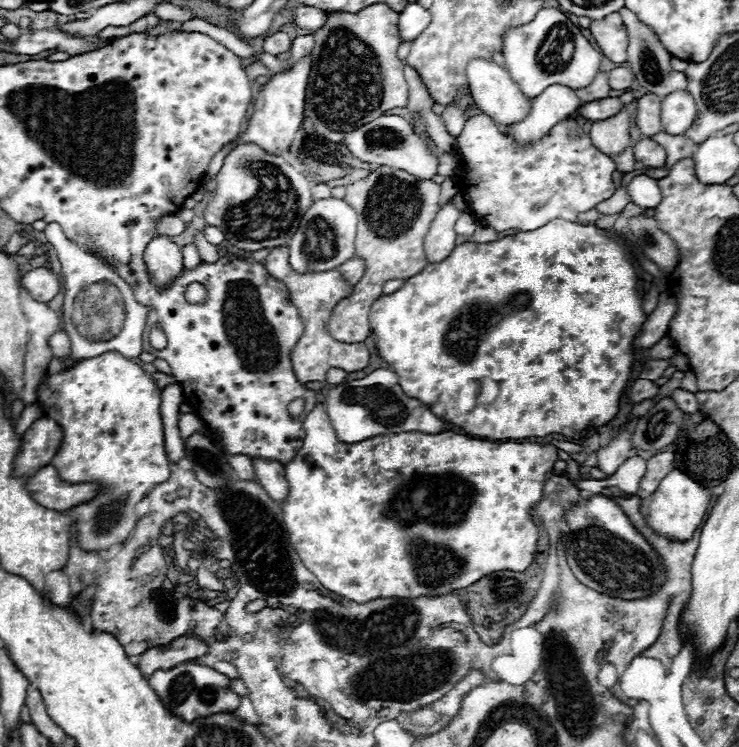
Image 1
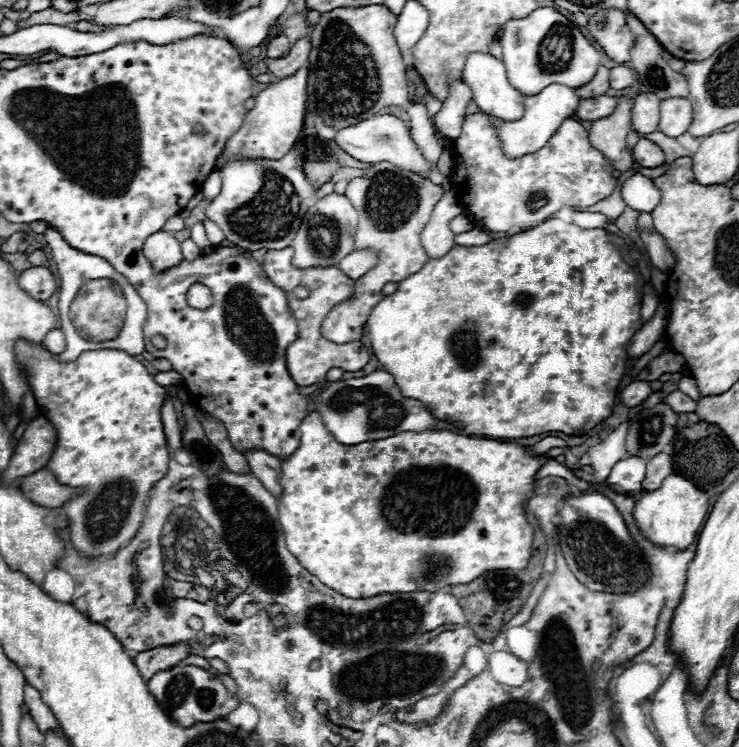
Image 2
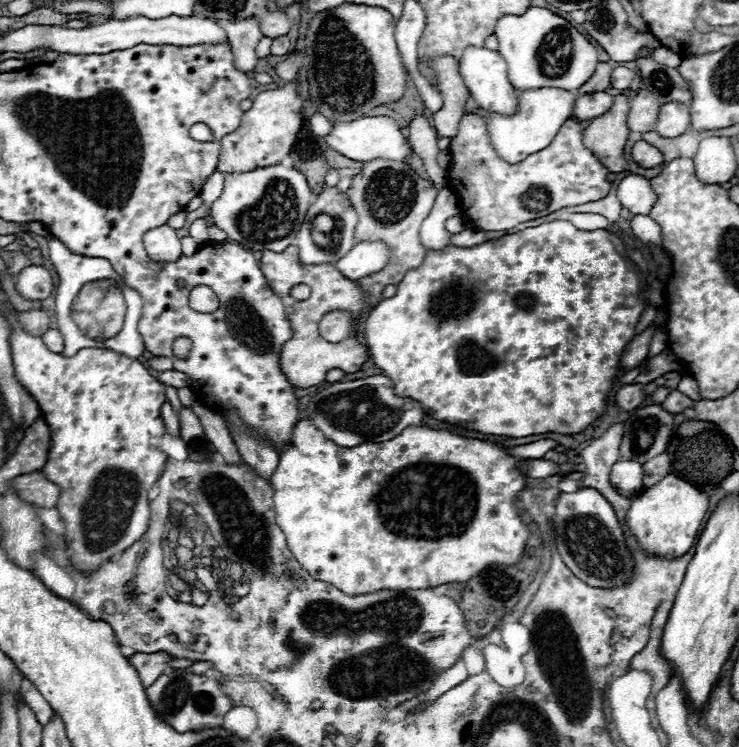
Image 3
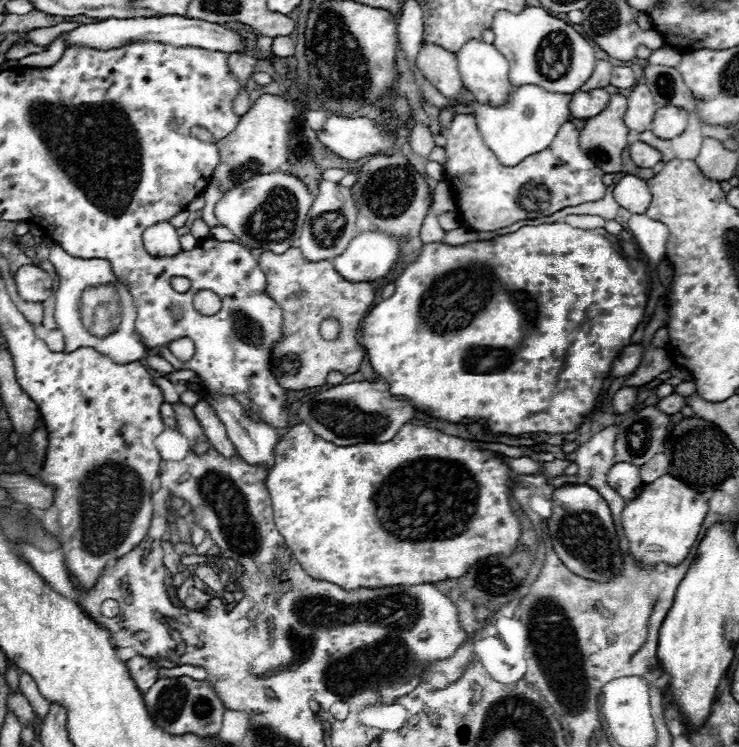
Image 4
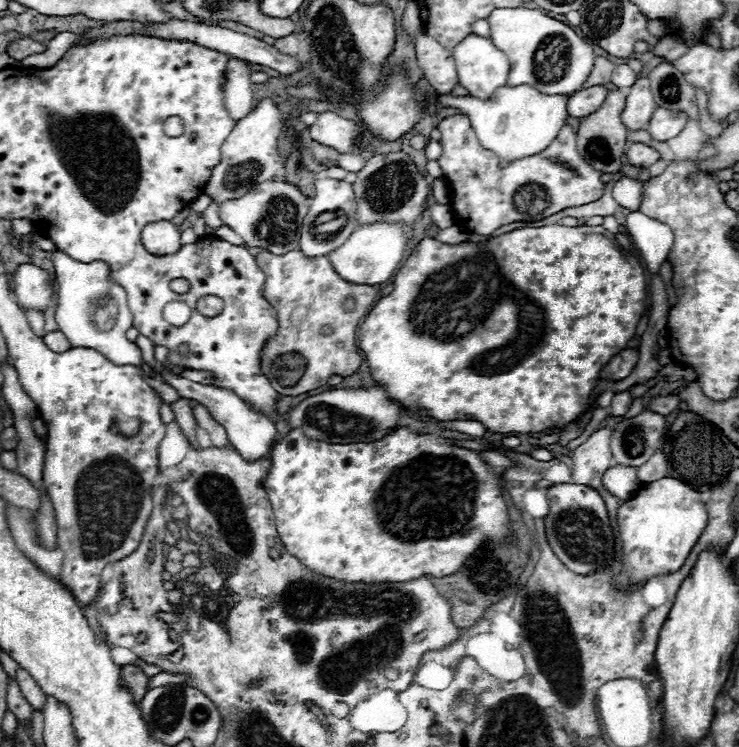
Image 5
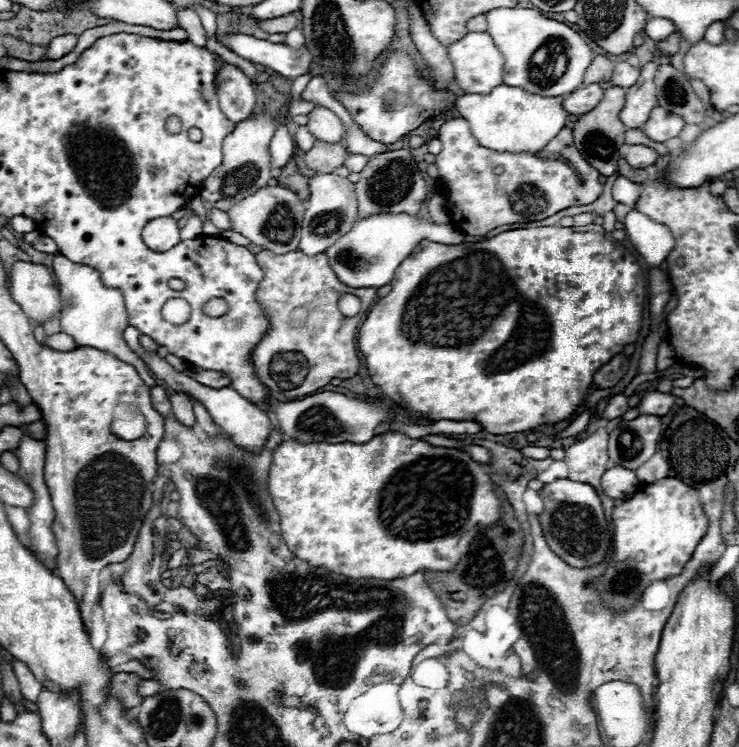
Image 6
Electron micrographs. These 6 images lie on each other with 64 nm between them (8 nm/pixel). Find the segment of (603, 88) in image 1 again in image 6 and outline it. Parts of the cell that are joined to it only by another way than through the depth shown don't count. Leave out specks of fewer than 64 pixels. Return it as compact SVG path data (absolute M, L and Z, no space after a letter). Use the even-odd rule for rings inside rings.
M596 56L592 66L588 68L586 76L584 76L584 86L588 84L596 84L596 82L610 82L612 72L614 72L614 62L608 60L606 56Z

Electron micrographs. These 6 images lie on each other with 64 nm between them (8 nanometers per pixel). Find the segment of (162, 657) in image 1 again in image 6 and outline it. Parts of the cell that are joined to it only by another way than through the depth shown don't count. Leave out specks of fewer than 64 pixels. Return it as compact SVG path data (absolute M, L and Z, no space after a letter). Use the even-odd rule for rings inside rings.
M120 672L112 678L112 696L120 698L126 708L134 708L142 702L142 698L138 694L140 682L142 682L142 678L138 674Z

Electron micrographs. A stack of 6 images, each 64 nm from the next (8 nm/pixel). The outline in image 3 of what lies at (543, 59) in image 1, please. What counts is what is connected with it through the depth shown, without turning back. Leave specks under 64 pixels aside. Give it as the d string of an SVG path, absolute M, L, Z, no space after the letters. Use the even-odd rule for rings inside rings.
M530 8L522 16L504 16L494 30L500 54L508 64L508 78L516 90L534 88L564 88L578 90L594 74L598 50L562 16L548 8Z

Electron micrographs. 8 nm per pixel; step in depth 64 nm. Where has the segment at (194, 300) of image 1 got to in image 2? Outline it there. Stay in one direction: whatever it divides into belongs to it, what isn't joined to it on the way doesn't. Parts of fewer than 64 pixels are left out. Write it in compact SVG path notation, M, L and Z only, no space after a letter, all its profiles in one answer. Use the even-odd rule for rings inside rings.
M192 284L188 288L188 304L194 308L208 308L212 306L212 294L204 284Z

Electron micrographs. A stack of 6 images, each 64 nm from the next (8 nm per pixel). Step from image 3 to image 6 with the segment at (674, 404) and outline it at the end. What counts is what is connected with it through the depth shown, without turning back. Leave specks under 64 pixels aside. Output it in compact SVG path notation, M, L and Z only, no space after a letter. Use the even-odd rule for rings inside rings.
M648 392L642 402L640 402L640 412L642 414L668 414L670 408L674 406L674 396L672 394L662 394L662 392Z

